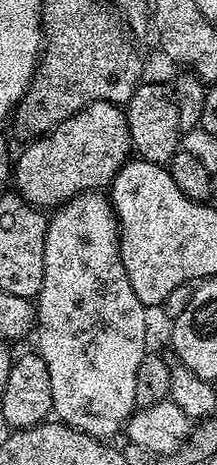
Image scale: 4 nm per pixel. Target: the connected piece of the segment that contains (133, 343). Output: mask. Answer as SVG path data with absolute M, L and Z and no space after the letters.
M103 192L80 193L64 202L48 217L46 231L46 255L44 256L44 274L38 304L36 305L36 337L35 348L42 359L46 359L46 367L50 370L50 395L52 396L52 413L64 424L74 427L78 432L91 437L112 439L116 432L123 430L128 424L129 417L137 408L136 388L138 387L138 367L142 367L142 359L149 352L148 345L148 313L149 310L134 295L134 287L130 287L130 279L124 274L120 258L120 227L116 224L116 213L112 202Z

